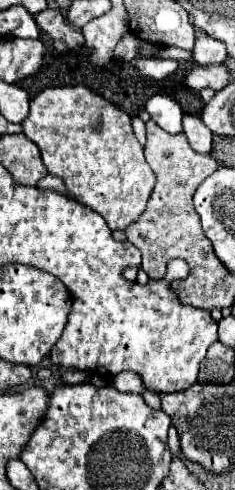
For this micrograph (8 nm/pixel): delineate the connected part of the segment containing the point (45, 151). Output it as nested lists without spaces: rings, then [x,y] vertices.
[[[62,86],[42,90],[30,102],[30,114],[22,122],[22,132],[40,148],[42,162],[48,172],[64,180],[64,186],[72,198],[102,214],[110,230],[126,230],[128,224],[132,224],[146,208],[154,186],[154,174],[144,158],[144,148],[132,132],[132,120],[126,112],[112,106],[102,96],[90,92],[86,86]]]

